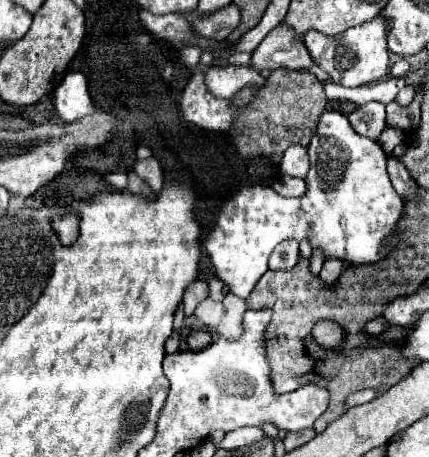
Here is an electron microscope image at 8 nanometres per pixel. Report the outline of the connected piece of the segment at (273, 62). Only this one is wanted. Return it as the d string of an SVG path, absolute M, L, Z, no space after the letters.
M279 24L255 48L249 66L255 68L257 72L265 68L267 70L277 70L277 68L301 70L301 68L313 66L313 60L307 48L303 46L303 42L297 40L293 30L285 24Z

